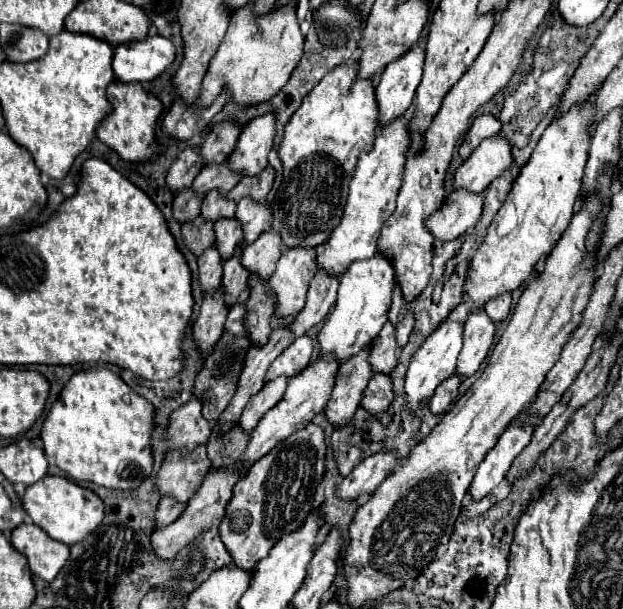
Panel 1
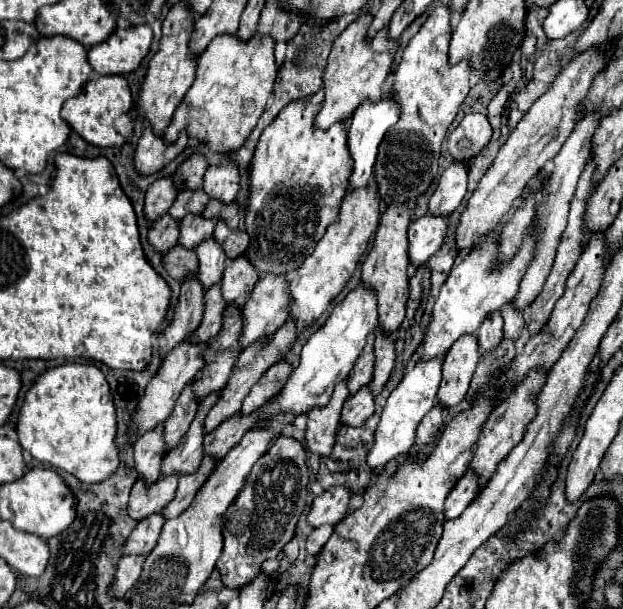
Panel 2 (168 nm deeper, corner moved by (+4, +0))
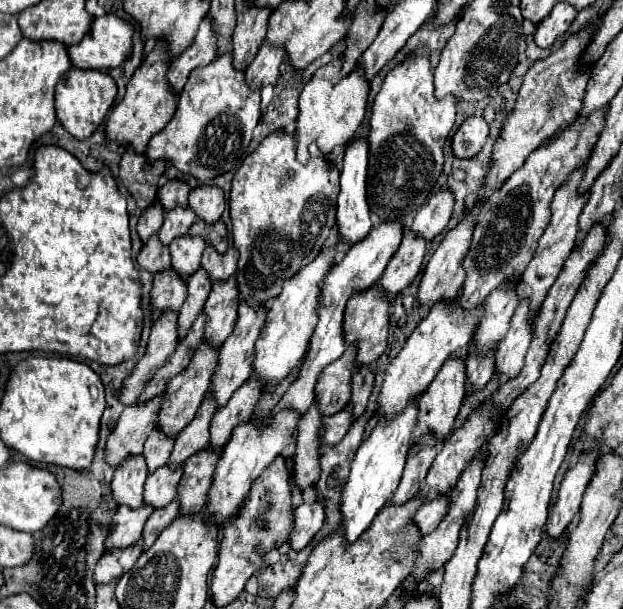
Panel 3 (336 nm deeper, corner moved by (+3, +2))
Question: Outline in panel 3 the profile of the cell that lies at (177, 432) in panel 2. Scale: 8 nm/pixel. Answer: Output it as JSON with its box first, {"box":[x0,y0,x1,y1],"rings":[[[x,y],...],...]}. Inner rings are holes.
{"box":[143,426,175,472],"rings":[[[155,426],[155,430],[151,432],[151,436],[147,438],[145,450],[143,450],[143,456],[147,460],[149,472],[155,472],[157,468],[161,468],[161,466],[167,464],[167,460],[171,456],[173,444],[175,444],[175,438],[165,436],[165,432],[159,426]]]}

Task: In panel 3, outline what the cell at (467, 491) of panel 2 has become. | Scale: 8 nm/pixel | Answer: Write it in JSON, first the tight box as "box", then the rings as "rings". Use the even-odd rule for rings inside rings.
{"box":[415,492,451,534],"rings":[[[445,492],[443,496],[433,496],[433,500],[427,500],[427,504],[419,508],[419,512],[415,514],[415,524],[421,528],[423,534],[429,534],[439,526],[449,504],[451,504],[451,492]]]}

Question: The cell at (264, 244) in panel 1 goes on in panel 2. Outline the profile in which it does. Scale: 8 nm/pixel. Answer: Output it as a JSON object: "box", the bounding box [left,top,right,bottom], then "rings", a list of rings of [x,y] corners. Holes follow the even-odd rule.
{"box":[220,256,258,310],"rings":[[[244,256],[236,258],[234,262],[226,260],[226,268],[220,284],[222,298],[226,300],[226,304],[234,304],[238,310],[242,310],[256,282],[258,276],[254,274],[254,266],[250,266],[250,262],[246,262]]]}

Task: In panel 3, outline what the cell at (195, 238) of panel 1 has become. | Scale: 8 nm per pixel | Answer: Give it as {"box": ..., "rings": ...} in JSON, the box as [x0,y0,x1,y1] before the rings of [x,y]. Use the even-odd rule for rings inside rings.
{"box":[151,268,187,318],"rings":[[[165,268],[155,274],[153,290],[151,290],[151,306],[155,318],[159,318],[161,310],[179,312],[183,300],[187,298],[187,282],[173,268]]]}

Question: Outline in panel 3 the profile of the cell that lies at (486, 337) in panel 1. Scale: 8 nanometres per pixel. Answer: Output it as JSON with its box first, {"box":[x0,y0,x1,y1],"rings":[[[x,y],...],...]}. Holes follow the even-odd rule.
{"box":[411,356,467,446],"rings":[[[453,356],[451,360],[447,360],[447,364],[443,364],[443,368],[437,372],[435,380],[427,386],[427,392],[423,392],[423,396],[417,400],[419,404],[419,424],[417,424],[417,430],[413,434],[413,442],[411,446],[419,440],[421,434],[425,434],[427,430],[433,430],[437,438],[445,438],[451,428],[453,428],[453,422],[459,414],[459,408],[463,404],[463,398],[465,398],[465,392],[467,392],[467,372],[465,372],[465,360],[461,356]]]}

